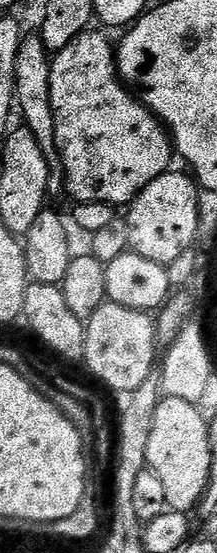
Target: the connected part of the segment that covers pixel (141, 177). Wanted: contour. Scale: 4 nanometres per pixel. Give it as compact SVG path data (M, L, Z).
M86 30L75 37L50 63L51 110L64 172L64 191L73 195L77 204L103 202L128 206L155 178L170 171L175 149L165 125L122 85L117 75L114 45L93 31Z

